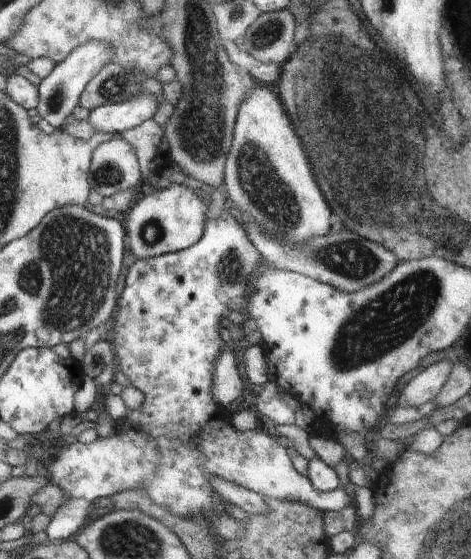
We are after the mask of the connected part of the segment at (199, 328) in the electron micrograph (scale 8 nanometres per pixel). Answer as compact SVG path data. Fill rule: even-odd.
M223 213L218 219L205 219L203 237L201 237L195 245L191 245L191 247L187 247L187 249L181 251L169 252L163 255L137 260L129 267L125 280L125 287L121 296L118 297L118 313L117 318L115 319L115 326L111 333L108 334L107 339L110 340L113 345L117 368L126 375L129 381L131 381L131 386L135 386L144 393L144 400L139 409L128 411L128 414L124 417L122 426L118 430L115 425L116 432L113 435L104 438L99 437L95 439L94 442L90 443L81 443L78 440L69 444L60 442L59 453L52 457L48 468L42 468L47 474L48 483L61 488L61 491L64 491L64 495L66 496L66 500L62 503L62 506L56 513L52 515L51 521L47 526L46 533L50 540L74 538L76 535L75 533L79 531L79 527L85 523L85 519L87 519L87 515L89 515L90 508L95 499L101 499L101 497L111 498L113 494L125 490L143 490L146 495L153 500L153 503L172 511L175 515L182 518L201 516L203 519L206 519L208 514L228 515L227 507L229 507L230 503L225 501L216 492L216 489L210 482L212 478L221 478L225 482L231 482L235 485L250 489L251 491L262 495L265 499L273 498L288 502L301 502L322 509L331 509L334 512L341 511L350 505L350 498L347 496L345 490L337 488L332 492L319 492L318 489L313 487L313 484L309 481L307 476L299 474L297 470L293 468L286 446L279 444L276 437L270 436L266 432L266 426L253 431L237 430L231 424L229 419L224 417L224 412L220 410L220 406L212 401L212 393L210 392L210 389L213 385L213 364L224 347L224 341L219 335L219 329L221 327L219 323L221 323L223 317L227 318L227 315L229 315L231 311L239 311L243 313L243 309L248 305L248 290L250 289L249 283L251 283L249 278L255 271L257 271L257 267L259 267L259 263L261 263L261 256L259 250L248 238L245 228L240 223L237 223L237 220L233 215Z

